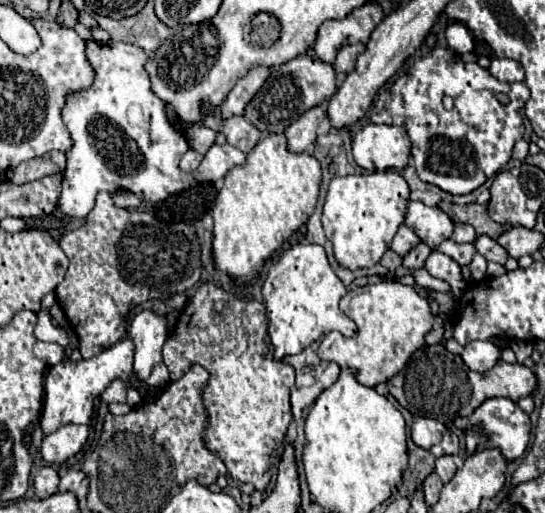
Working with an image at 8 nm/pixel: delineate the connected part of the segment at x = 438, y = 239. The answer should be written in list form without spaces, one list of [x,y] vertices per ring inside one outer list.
[[[422,202],[408,204],[404,224],[408,228],[412,228],[430,250],[438,248],[438,244],[448,240],[454,232],[454,222],[450,220],[450,216],[444,210],[430,208]]]

